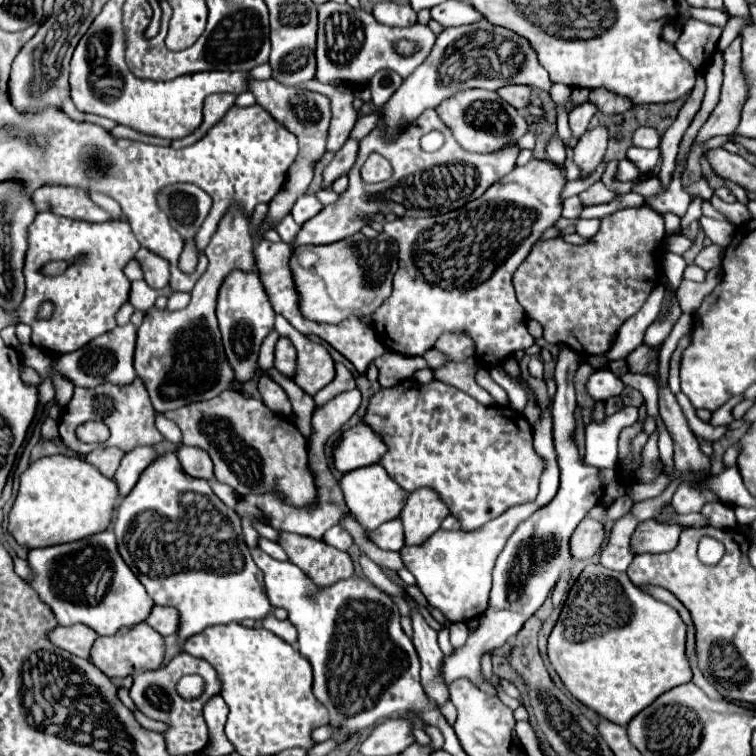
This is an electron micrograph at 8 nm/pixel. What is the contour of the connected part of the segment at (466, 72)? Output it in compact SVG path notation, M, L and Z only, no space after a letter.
M487 20L445 28L429 54L429 58L413 70L409 78L395 90L395 94L379 108L379 124L385 128L385 138L395 140L399 132L417 120L427 108L437 108L445 98L455 96L457 92L469 88L483 88L483 90L499 90L509 84L527 84L531 88L551 88L551 80L547 70L539 64L535 50L529 46L525 38L519 34L491 26Z

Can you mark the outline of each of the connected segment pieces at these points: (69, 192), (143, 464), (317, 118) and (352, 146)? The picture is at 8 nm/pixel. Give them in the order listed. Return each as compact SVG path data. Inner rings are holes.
M43 186L43 188L35 190L33 200L35 200L39 212L51 210L53 214L59 214L65 218L75 218L75 220L87 220L87 222L113 220L81 188Z
M135 448L131 452L125 454L125 458L121 460L121 466L115 474L115 482L119 486L119 496L125 498L131 488L135 486L135 482L139 480L141 472L153 462L153 458L157 458L157 450L155 448Z
M255 80L255 82L251 82L251 92L257 98L257 104L263 110L267 110L279 124L283 124L291 134L295 134L299 140L299 156L295 158L295 164L291 164L291 168L287 170L287 182L275 194L275 198L269 202L269 214L261 226L261 234L263 234L263 232L271 230L273 222L281 220L287 212L291 212L295 200L305 194L305 190L313 178L313 168L327 150L325 146L327 146L327 130L329 130L329 122L331 122L331 108L329 108L327 96L309 92L309 90L301 90L301 88L299 90L289 88L289 86L279 84L277 80Z
M347 140L345 146L335 154L331 164L325 166L325 170L323 170L323 188L325 190L331 188L331 184L337 180L337 176L349 174L349 170L355 164L355 158L357 158L357 148L359 148L359 142Z

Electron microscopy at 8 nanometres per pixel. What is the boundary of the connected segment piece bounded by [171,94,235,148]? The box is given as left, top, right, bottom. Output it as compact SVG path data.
M213 94L205 100L205 108L203 108L203 124L189 136L173 140L171 146L173 148L185 148L189 144L195 144L197 140L201 140L209 128L213 128L223 116L225 112L235 104L235 96L233 94Z

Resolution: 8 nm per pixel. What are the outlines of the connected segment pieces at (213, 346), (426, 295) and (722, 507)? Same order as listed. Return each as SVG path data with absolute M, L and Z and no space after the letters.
M227 212L227 216L223 216L223 220L219 222L219 228L209 246L205 248L209 268L197 280L191 292L189 306L177 312L159 310L157 306L153 306L151 312L145 314L143 324L137 332L135 370L137 376L143 380L151 404L157 412L177 410L183 404L209 400L223 390L241 390L241 386L235 384L235 372L231 372L231 366L227 364L227 356L223 352L221 332L215 318L215 302L219 286L231 270L241 268L243 272L251 272L255 268L253 246L255 242L247 216L243 216L243 212Z
M533 158L529 164L517 166L511 174L497 180L481 198L459 210L427 218L397 218L395 222L385 222L383 230L399 242L399 270L393 280L393 294L369 318L377 328L379 340L389 350L403 356L423 356L423 350L433 348L441 332L465 330L475 340L475 356L487 366L505 360L515 350L533 346L535 340L527 332L527 318L515 298L511 278L541 234L561 218L563 202L559 194L563 184L565 178L559 166Z
M707 502L701 508L699 514L707 518L709 526L715 526L715 528L721 528L721 530L731 530L731 528L737 526L733 508L727 506L727 504L723 504L723 502Z

